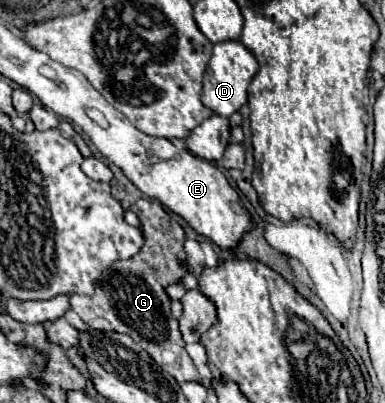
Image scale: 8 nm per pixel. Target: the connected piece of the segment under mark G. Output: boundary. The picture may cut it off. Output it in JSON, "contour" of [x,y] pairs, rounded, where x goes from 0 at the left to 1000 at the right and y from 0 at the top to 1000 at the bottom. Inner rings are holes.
{"contour":[[[358,496],[338,511],[338,521],[364,541],[374,576],[369,620],[332,645],[296,650],[281,670],[265,675],[249,725],[239,734],[182,734],[187,769],[244,819],[260,824],[312,824],[332,829],[353,854],[364,854],[395,893],[436,928],[447,928],[462,948],[509,943],[519,933],[499,888],[483,873],[483,849],[468,834],[462,794],[442,774],[442,739],[431,715],[447,705],[468,705],[488,680],[483,670],[483,625],[478,625],[478,571],[462,551],[452,551],[416,501]]]}

